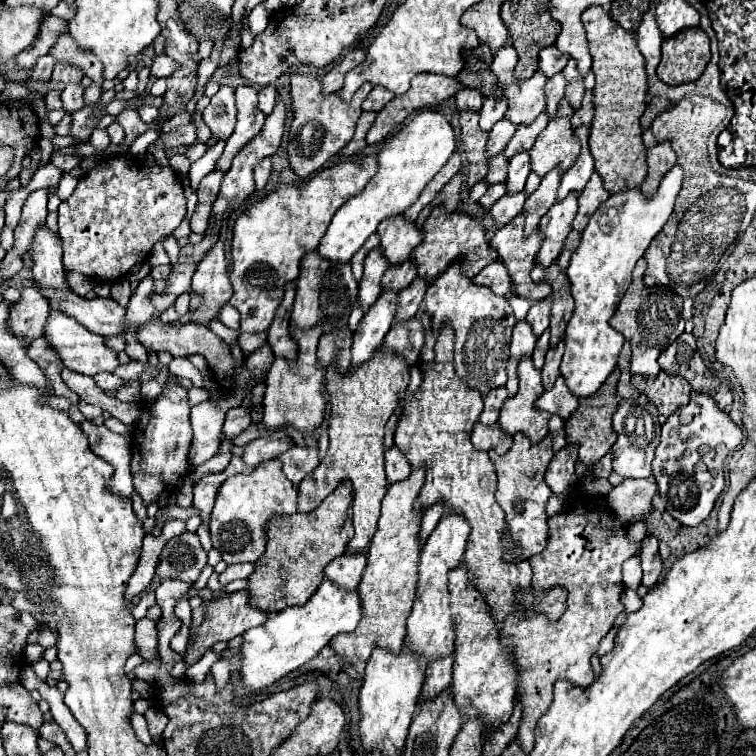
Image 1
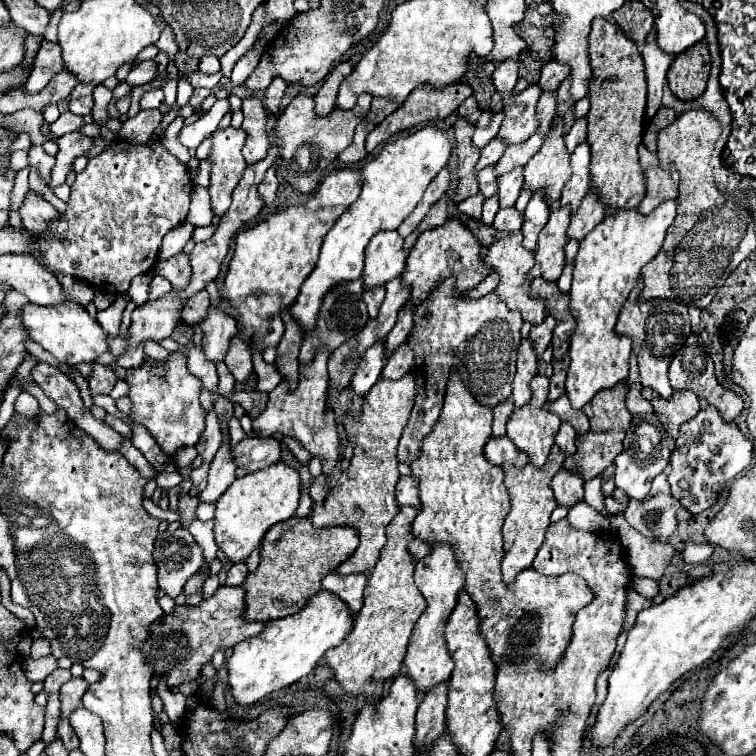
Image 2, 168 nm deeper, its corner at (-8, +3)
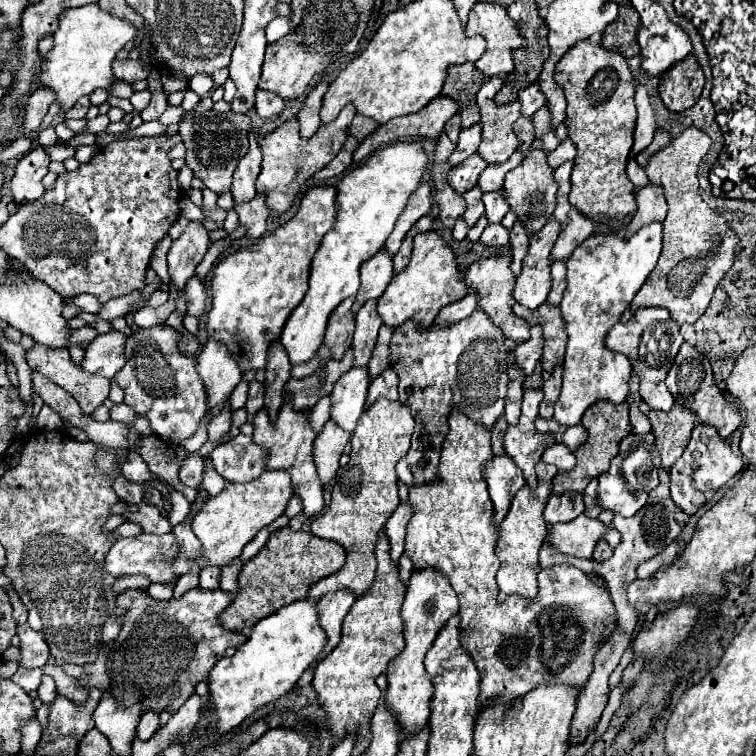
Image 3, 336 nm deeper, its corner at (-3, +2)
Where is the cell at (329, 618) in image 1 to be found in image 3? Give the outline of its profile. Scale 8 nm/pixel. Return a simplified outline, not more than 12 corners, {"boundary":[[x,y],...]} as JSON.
{"boundary":[[307,600],[259,620],[207,682],[227,734],[287,694],[327,636]]}

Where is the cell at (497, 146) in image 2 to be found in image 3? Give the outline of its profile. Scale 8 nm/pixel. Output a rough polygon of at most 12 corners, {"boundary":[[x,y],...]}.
{"boundary":[[473,154],[449,170],[449,184],[467,192],[487,162]]}

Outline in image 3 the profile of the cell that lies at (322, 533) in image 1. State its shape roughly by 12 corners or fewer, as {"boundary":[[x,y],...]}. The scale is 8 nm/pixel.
{"boundary":[[289,526],[273,532],[219,614],[247,632],[307,596],[345,550]]}

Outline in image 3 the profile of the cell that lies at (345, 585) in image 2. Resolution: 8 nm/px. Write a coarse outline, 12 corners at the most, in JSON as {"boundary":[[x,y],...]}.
{"boundary":[[347,590],[325,594],[317,604],[327,634],[321,660],[339,644],[341,624],[355,596]]}

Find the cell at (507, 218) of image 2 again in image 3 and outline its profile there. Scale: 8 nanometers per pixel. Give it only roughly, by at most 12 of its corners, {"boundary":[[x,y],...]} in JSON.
{"boundary":[[489,224],[479,242],[487,248],[505,248],[509,230]]}

